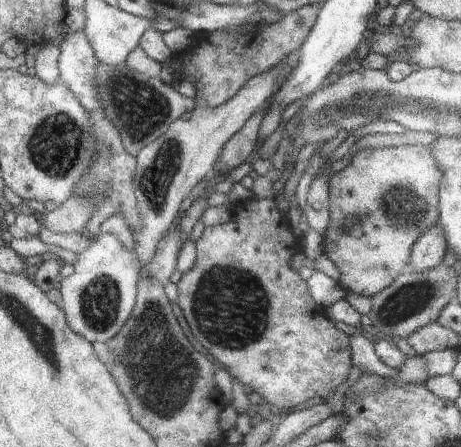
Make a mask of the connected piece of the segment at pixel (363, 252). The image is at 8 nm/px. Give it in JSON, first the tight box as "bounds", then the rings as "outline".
{"bounds":[323,144,443,296],"outline":[[[422,144],[405,146],[392,146],[390,148],[365,148],[353,155],[352,161],[344,169],[336,172],[329,181],[329,218],[330,223],[324,233],[325,242],[323,243],[323,255],[326,256],[340,271],[339,285],[346,291],[356,293],[356,295],[375,296],[386,286],[392,283],[401,273],[404,273],[406,265],[409,263],[414,242],[427,231],[429,227],[438,223],[438,193],[443,171],[436,163],[435,157],[428,147]]]}

